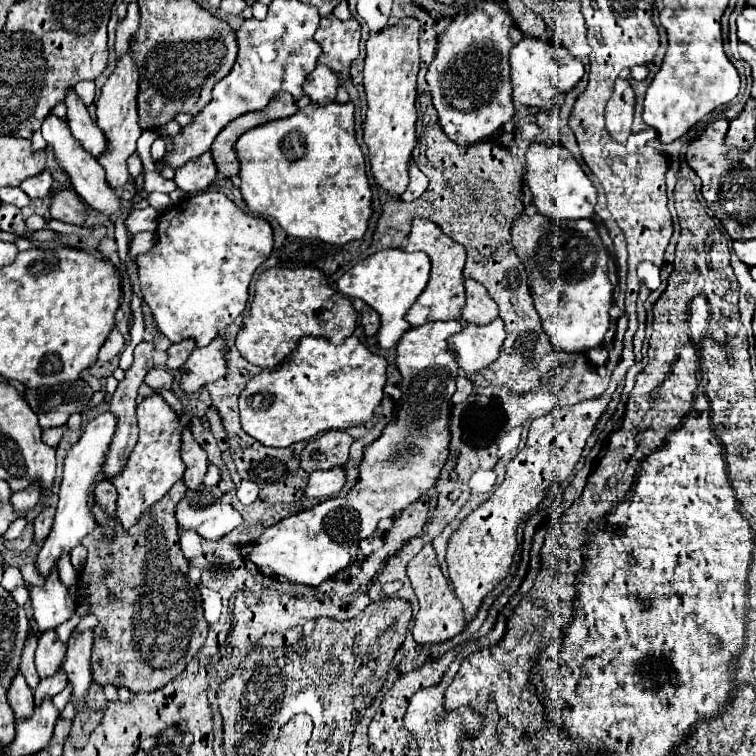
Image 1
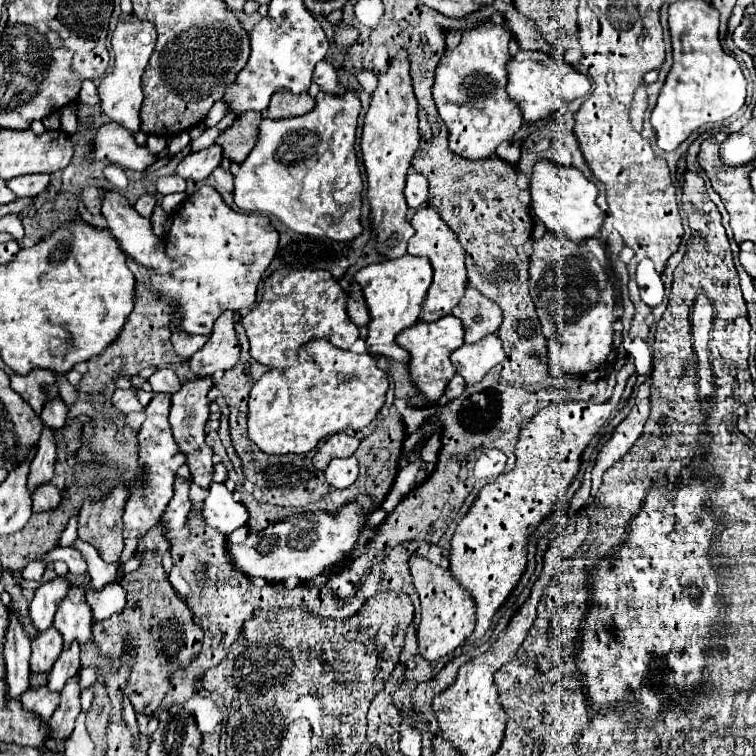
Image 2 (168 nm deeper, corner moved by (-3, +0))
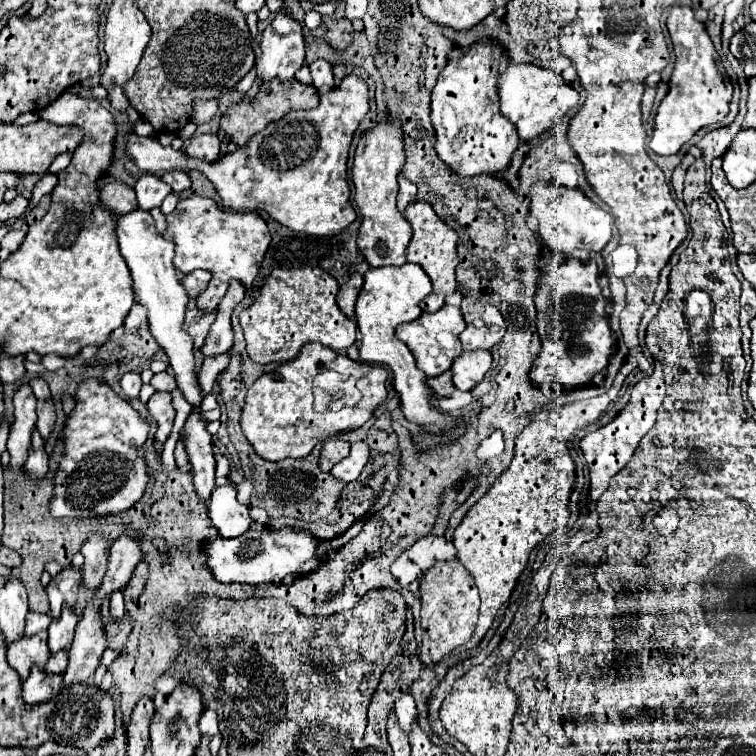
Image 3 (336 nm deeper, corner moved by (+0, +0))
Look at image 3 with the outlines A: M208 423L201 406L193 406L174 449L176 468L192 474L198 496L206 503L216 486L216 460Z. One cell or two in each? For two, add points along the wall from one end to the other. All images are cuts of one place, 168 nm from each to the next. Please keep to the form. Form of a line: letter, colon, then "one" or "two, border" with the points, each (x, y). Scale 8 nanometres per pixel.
A: two, border (181, 440), (190, 464), (190, 471)

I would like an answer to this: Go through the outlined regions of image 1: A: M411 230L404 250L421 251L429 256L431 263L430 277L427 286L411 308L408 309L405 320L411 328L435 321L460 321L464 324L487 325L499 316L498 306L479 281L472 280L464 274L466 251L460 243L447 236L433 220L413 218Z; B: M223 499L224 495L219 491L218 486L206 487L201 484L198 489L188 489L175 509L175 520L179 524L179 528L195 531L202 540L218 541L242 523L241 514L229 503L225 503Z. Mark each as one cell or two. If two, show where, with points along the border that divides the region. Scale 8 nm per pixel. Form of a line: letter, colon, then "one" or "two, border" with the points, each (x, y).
A: two, border (465, 275), (463, 278), (465, 304), (461, 310), (462, 321)
B: one

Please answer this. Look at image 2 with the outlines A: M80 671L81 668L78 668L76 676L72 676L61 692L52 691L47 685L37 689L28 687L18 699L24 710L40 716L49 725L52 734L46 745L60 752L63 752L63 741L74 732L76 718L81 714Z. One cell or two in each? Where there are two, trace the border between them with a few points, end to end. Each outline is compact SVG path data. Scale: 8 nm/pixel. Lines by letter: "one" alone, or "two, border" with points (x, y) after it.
A: two, border (61, 692), (58, 703), (46, 723)

